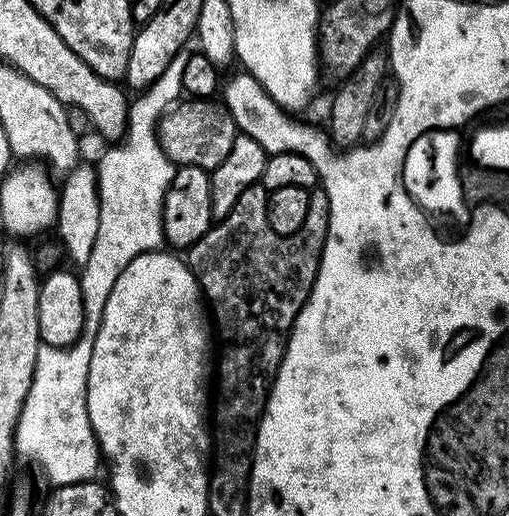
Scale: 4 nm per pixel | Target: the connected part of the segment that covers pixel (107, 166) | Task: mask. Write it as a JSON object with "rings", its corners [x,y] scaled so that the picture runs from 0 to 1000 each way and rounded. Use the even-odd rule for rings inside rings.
{"rings":[[[369,93],[352,97],[316,149],[297,161],[275,182],[277,188],[259,194],[251,209],[251,250],[242,269],[246,285],[212,283],[218,287],[187,312],[196,397],[194,440],[175,506],[163,516],[155,543],[161,583],[171,579],[171,564],[179,564],[179,572],[194,579],[194,603],[200,609],[230,537],[253,514],[253,506],[287,484],[310,481],[322,465],[322,378],[346,329],[312,279],[308,240],[358,186],[361,126],[373,105]]]}

